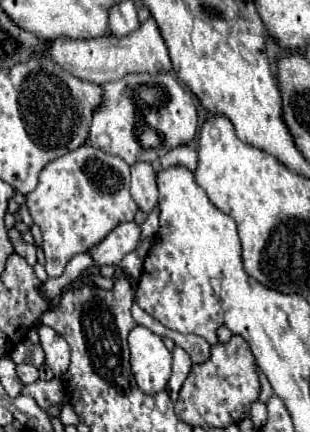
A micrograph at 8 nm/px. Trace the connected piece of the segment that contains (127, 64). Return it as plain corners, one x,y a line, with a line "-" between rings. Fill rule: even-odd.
149,18
145,24
141,24
133,34
129,36
103,36
103,38
91,38
91,40
71,40
71,38
57,38
53,40
49,52
47,52
61,68
69,70
73,76
93,82
93,84
105,84
123,78
125,74
133,72
171,72
171,60
167,46
161,38
161,32
153,18

